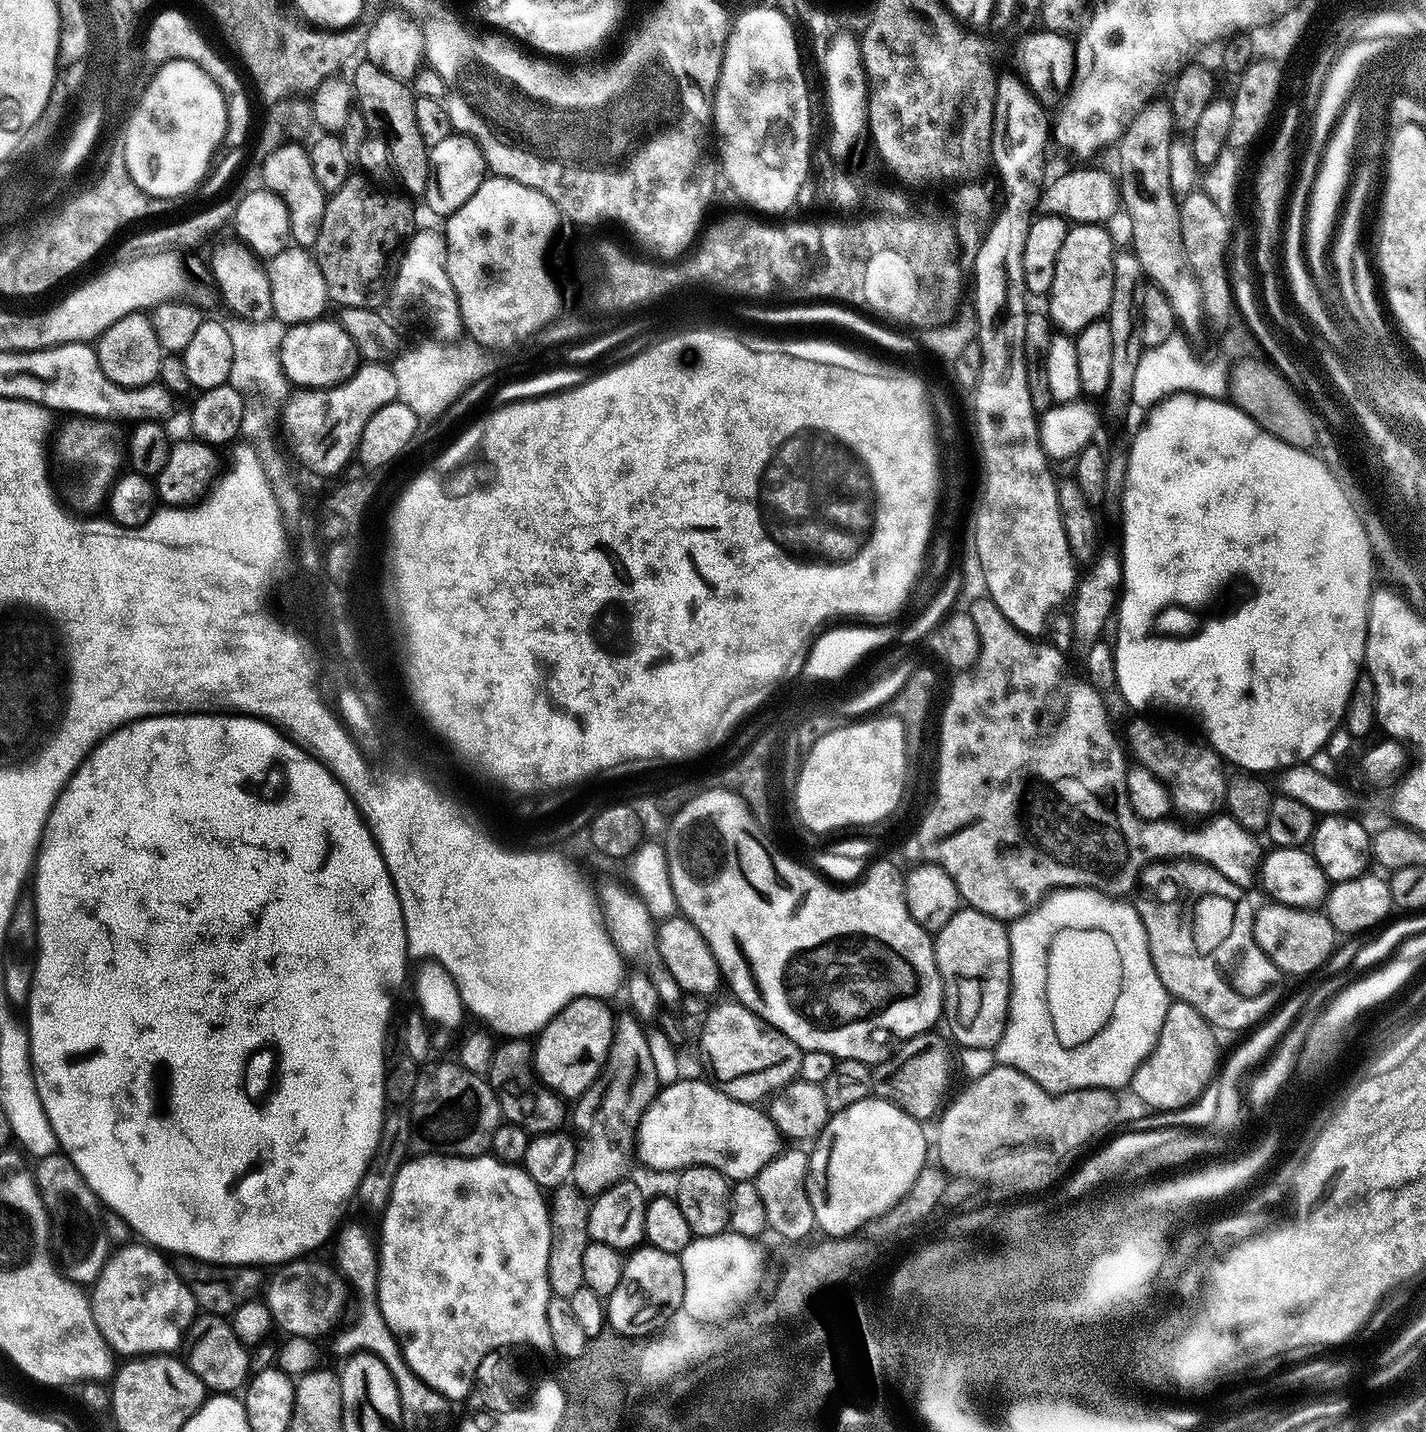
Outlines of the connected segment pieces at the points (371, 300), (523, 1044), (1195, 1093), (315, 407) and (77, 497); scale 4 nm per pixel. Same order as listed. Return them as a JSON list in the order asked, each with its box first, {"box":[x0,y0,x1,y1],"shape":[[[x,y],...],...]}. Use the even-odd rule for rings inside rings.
[{"box":[314,174,418,309],"shape":[[[353,174],[348,177],[342,190],[327,197],[328,205],[322,214],[322,230],[318,232],[314,249],[318,270],[322,270],[322,278],[326,278],[328,299],[341,309],[381,307],[384,263],[388,255],[396,247],[399,249],[418,228],[416,212],[411,204],[413,201],[407,195],[395,196],[392,192],[383,192],[370,181],[367,175]]]},{"box":[486,1038,566,1134],"shape":[[[508,1038],[503,1043],[496,1049],[486,1077],[500,1103],[501,1117],[509,1124],[522,1126],[529,1134],[563,1129],[566,1124],[565,1101],[540,1083],[534,1067],[533,1045],[524,1038]]]},{"box":[1131,1002,1220,1112],"shape":[[[1179,1002],[1169,1003],[1166,1022],[1162,1022],[1156,1045],[1132,1075],[1131,1092],[1142,1098],[1152,1110],[1161,1108],[1168,1112],[1171,1108],[1184,1108],[1187,1104],[1194,1103],[1217,1075],[1220,1044],[1215,1035],[1217,1033],[1212,1025],[1206,1018],[1202,1018],[1202,1014],[1198,1014],[1198,1010],[1194,1010],[1194,1006]]]},{"box":[282,363,398,476],"shape":[[[361,363],[356,373],[344,384],[335,388],[305,388],[296,390],[285,399],[282,407],[282,430],[288,439],[287,451],[294,457],[295,463],[317,472],[320,476],[336,476],[345,471],[349,461],[357,455],[362,438],[362,430],[366,430],[366,422],[382,410],[382,406],[392,404],[398,399],[398,378],[394,378],[392,368],[385,363]]]},{"box":[50,418,126,514],"shape":[[[68,418],[56,432],[56,441],[50,444],[50,472],[61,501],[73,513],[96,514],[105,507],[108,493],[116,483],[126,464],[126,436],[120,433],[121,425],[111,419]]]}]

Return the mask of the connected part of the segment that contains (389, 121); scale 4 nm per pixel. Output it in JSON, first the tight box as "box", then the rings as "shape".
{"box":[350,63,432,197],"shape":[[[360,63],[355,65],[356,73],[351,73],[350,76],[358,111],[373,129],[379,130],[386,137],[391,160],[390,168],[392,172],[396,171],[401,186],[405,188],[401,189],[413,197],[423,197],[430,187],[432,161],[430,149],[426,142],[422,142],[422,130],[418,130],[416,96],[405,81],[386,74],[386,70],[373,64]]]}

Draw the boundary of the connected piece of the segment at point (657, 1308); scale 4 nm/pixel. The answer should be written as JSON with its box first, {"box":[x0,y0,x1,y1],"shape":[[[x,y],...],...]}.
{"box":[606,1246,684,1338],"shape":[[[641,1246],[625,1259],[622,1282],[618,1282],[614,1294],[606,1297],[606,1324],[613,1333],[624,1338],[627,1336],[644,1336],[647,1332],[654,1331],[656,1324],[663,1325],[669,1317],[672,1317],[683,1301],[684,1275],[679,1256],[666,1254],[666,1250]]]}

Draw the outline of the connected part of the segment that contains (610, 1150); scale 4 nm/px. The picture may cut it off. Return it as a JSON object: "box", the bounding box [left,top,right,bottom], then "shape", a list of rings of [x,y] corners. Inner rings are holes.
{"box":[570,1011,662,1198],"shape":[[[631,1011],[615,1017],[616,1029],[610,1042],[610,1054],[604,1068],[592,1085],[575,1101],[570,1124],[576,1127],[576,1157],[571,1183],[588,1198],[595,1198],[610,1186],[625,1179],[636,1156],[636,1131],[642,1114],[660,1091],[662,1085],[650,1055],[648,1032]],[[644,1028],[644,1029],[643,1029]]]}

